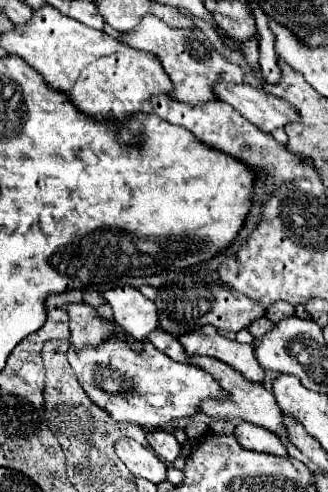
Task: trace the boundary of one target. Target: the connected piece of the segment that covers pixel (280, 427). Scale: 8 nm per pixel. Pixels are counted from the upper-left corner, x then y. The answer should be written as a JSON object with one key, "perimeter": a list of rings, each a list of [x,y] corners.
{"perimeter":[[[191,357],[195,365],[199,365],[203,371],[207,371],[209,375],[213,375],[213,379],[231,393],[231,399],[227,403],[203,403],[203,413],[207,417],[213,419],[241,419],[253,425],[259,425],[271,433],[275,433],[279,439],[283,439],[283,443],[287,443],[287,427],[283,425],[283,413],[279,411],[279,405],[275,403],[275,397],[269,389],[265,389],[261,383],[253,383],[247,381],[243,375],[239,375],[239,371],[235,371],[233,367],[229,367],[227,363],[219,361],[219,359],[211,359],[211,357]]]}

